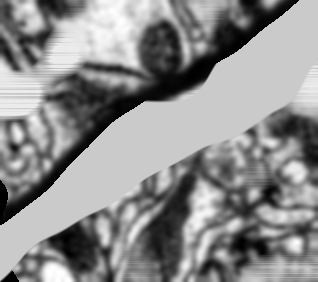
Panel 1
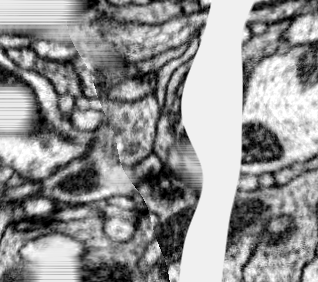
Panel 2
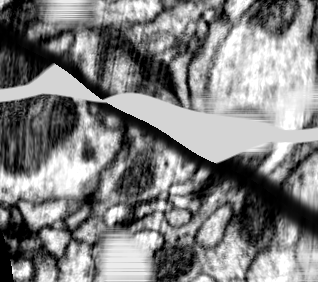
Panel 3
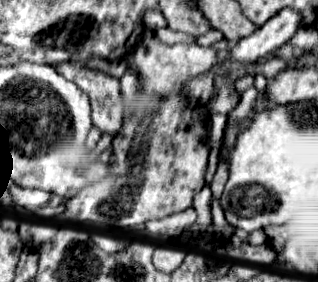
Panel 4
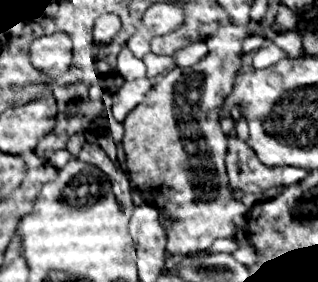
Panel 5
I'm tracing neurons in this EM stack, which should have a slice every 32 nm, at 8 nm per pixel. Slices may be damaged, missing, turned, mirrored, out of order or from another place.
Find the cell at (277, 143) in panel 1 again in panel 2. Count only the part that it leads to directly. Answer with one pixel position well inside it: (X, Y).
(120, 229)

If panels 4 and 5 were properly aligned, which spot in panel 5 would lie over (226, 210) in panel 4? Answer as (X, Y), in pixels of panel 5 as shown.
(98, 171)

